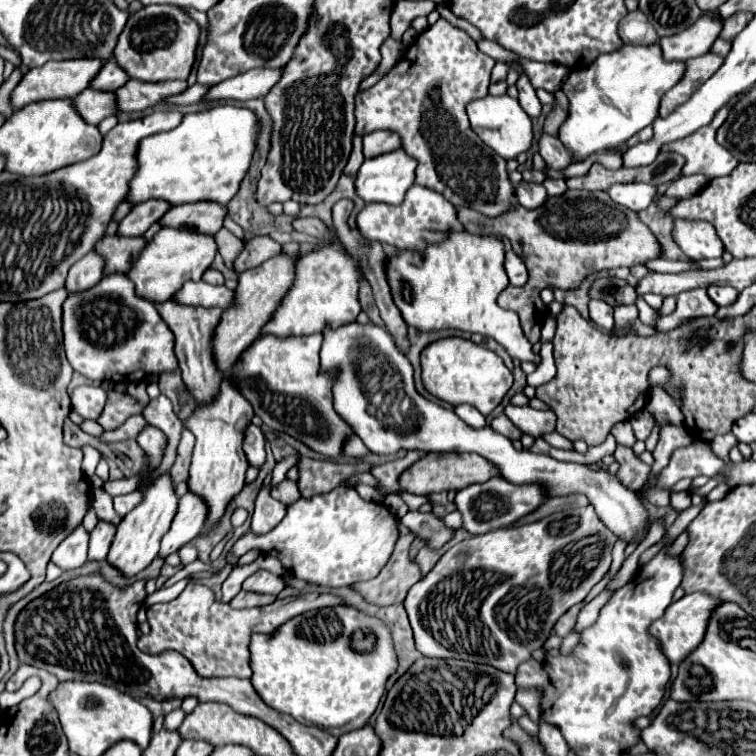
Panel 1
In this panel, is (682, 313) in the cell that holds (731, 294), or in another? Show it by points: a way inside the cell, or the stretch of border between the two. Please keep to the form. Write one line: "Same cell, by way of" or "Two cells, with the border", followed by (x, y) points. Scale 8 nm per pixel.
Two cells, with the border (707, 289), (710, 299), (712, 299), (712, 301), (717, 305), (717, 308)

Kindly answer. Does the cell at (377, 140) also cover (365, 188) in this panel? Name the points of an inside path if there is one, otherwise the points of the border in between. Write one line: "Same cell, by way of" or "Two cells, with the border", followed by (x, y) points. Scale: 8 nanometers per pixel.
Two cells, with the border (365, 159), (378, 157), (378, 155), (385, 155), (386, 153), (391, 153), (392, 151), (396, 151), (396, 149), (401, 148)

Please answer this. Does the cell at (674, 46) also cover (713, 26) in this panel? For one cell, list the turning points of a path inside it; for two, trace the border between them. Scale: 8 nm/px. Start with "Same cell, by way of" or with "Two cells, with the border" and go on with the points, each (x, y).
Same cell, by way of (692, 40)

